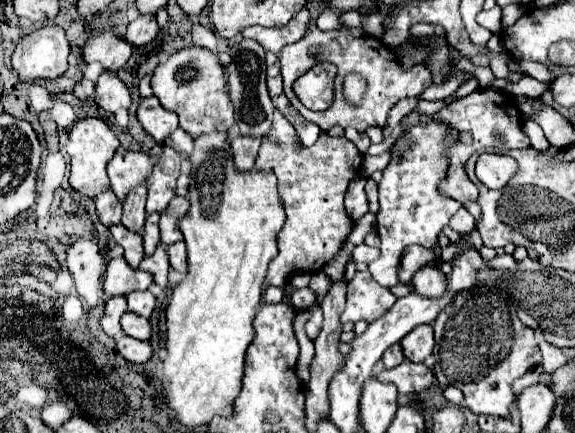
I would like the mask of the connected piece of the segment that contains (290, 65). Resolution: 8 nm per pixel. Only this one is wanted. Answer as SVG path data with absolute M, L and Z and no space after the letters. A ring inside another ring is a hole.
M317 26L309 28L307 34L303 36L303 40L289 44L283 48L283 56L279 54L281 60L281 76L283 76L283 84L285 84L285 94L291 100L291 104L306 119L317 124L322 131L328 131L333 126L341 126L341 128L349 128L353 126L359 132L365 132L371 126L379 126L385 128L387 120L389 120L389 110L407 96L415 96L419 92L423 92L427 86L431 86L431 74L427 70L427 66L417 64L413 68L405 68L397 54L391 52L389 46L385 46L381 40L373 40L371 36L363 36L363 38L353 38L351 32L347 30L329 30L323 32ZM315 62L331 62L337 66L337 76L334 80L335 102L329 110L311 111L307 109L297 98L297 94L293 92L293 82L297 80L297 76L301 76L303 72L311 70L311 66ZM347 74L359 74L365 82L365 94L361 98L359 104L351 104L345 94L343 94L343 78Z

